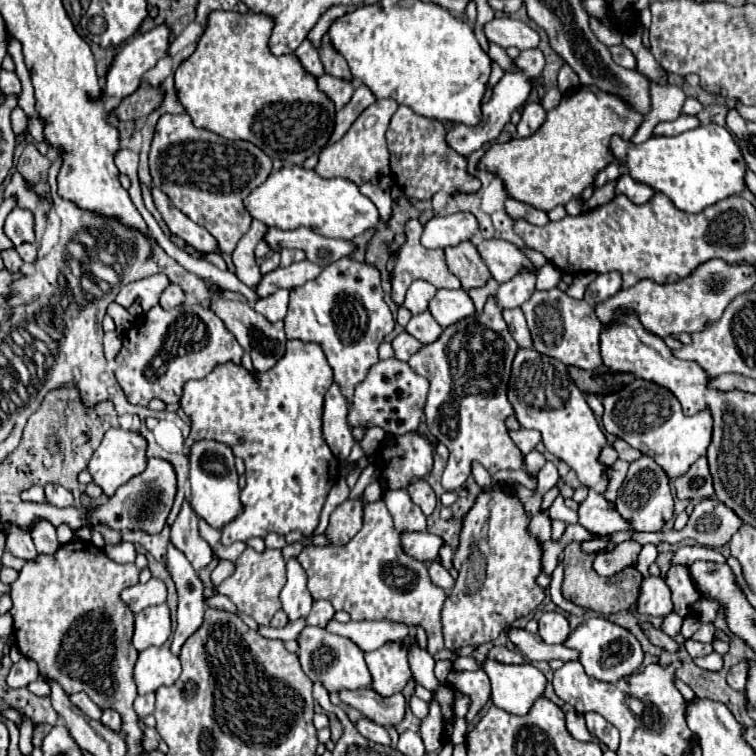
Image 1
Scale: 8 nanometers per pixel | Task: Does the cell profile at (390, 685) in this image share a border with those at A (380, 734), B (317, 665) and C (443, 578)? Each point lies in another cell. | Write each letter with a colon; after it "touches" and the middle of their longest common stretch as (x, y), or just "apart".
A: apart
B: touches (368, 669)
C: apart

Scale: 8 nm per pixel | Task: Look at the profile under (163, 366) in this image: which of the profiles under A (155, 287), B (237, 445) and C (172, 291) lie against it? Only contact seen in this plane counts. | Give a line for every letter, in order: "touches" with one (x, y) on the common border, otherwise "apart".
A: touches (152, 307)
B: touches (206, 375)
C: touches (172, 307)

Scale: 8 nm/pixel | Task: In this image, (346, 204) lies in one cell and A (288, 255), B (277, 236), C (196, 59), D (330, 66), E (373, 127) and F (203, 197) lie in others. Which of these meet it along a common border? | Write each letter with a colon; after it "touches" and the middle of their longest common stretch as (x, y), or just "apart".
A: apart
B: touches (313, 229)
C: touches (293, 165)
D: apart
E: touches (336, 176)
F: touches (250, 192)

